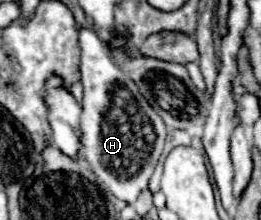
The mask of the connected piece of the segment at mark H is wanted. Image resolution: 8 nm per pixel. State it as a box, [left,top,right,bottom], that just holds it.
[79,29,167,203]

